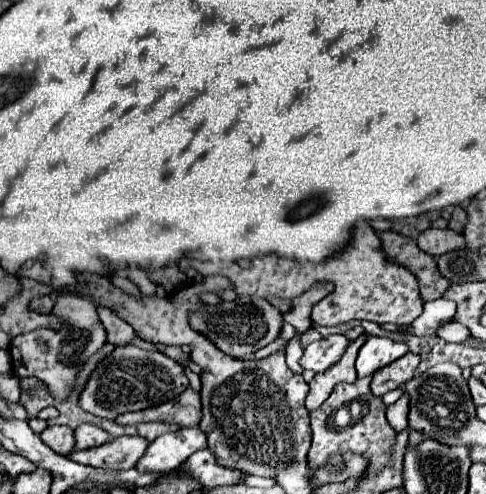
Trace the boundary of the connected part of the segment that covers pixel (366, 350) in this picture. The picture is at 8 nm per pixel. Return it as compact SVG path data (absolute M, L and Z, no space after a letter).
M369 336L357 356L357 376L365 378L375 374L383 366L407 354L407 350L409 348L403 342L395 342L391 338L381 338L381 336Z

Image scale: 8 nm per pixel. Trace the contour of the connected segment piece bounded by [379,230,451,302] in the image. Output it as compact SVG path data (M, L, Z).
M393 230L381 232L379 236L389 260L395 260L397 264L409 268L417 276L419 290L425 302L443 296L443 292L451 286L451 282L445 276L441 276L437 260L433 256L419 250L413 238L407 238Z

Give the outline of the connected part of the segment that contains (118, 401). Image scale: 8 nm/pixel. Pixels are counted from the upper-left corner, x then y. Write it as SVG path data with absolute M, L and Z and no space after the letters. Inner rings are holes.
M121 346L115 348L111 356L101 360L99 366L101 370L91 376L87 388L79 398L81 408L99 418L115 420L119 414L125 412L153 408L177 398L183 390L189 388L185 368L179 362L167 358L163 352L149 352L137 346Z

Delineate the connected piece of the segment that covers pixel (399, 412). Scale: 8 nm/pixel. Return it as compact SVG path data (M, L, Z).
M401 396L395 404L387 408L387 420L397 432L401 432L407 426L407 414L409 414L409 396Z

